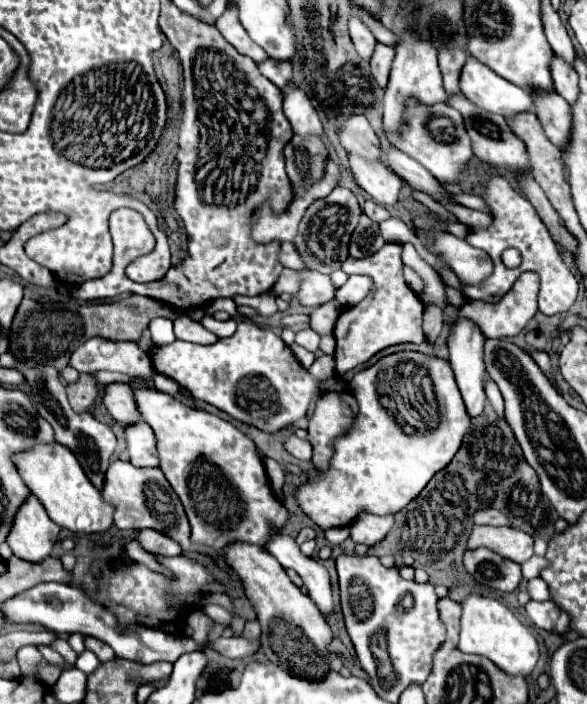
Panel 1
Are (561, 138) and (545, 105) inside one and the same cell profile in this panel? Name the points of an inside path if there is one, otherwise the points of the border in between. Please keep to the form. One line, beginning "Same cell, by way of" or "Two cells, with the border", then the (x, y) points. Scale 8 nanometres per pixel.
Same cell, by way of (562, 135), (555, 118)

